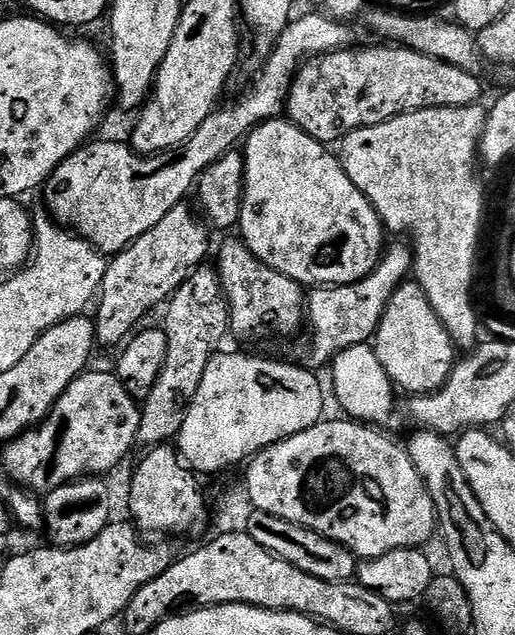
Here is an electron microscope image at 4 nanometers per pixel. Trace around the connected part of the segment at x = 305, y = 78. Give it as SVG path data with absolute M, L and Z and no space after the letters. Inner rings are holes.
M402 45L379 46L383 47L367 47L364 51L344 49L308 58L296 71L295 80L291 83L285 108L286 118L318 143L335 145L357 129L381 125L398 115L438 107L474 107L480 102L484 81L480 76L465 73L465 69L457 69L457 65L437 61Z

